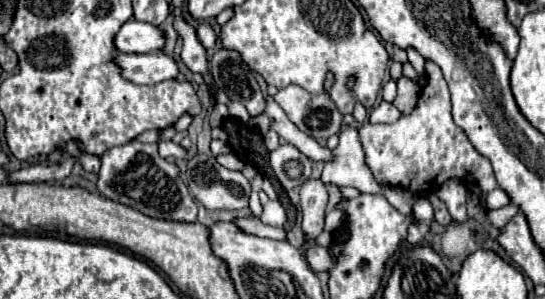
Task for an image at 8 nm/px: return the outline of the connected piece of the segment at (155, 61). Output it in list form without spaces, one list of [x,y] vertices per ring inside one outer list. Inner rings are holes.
[[[123,54],[115,56],[121,76],[133,84],[157,84],[177,78],[177,64],[173,58],[157,54]]]

